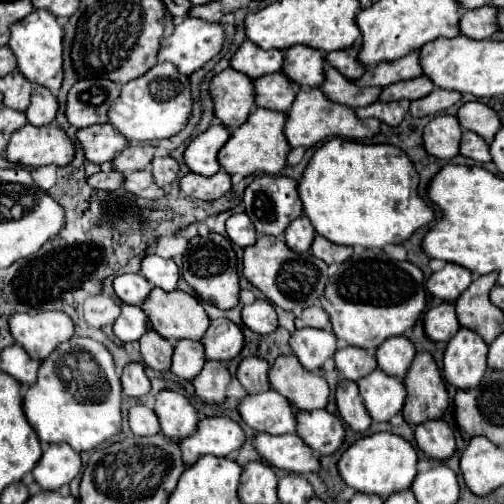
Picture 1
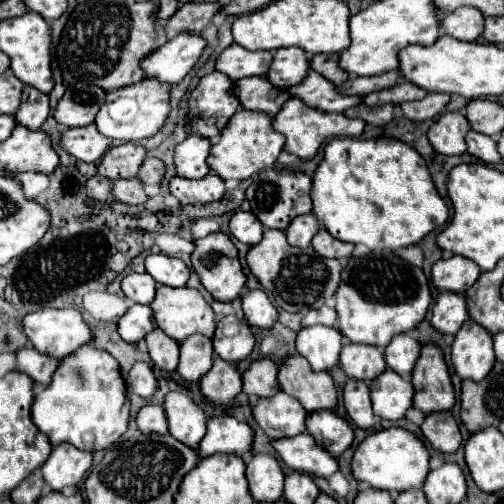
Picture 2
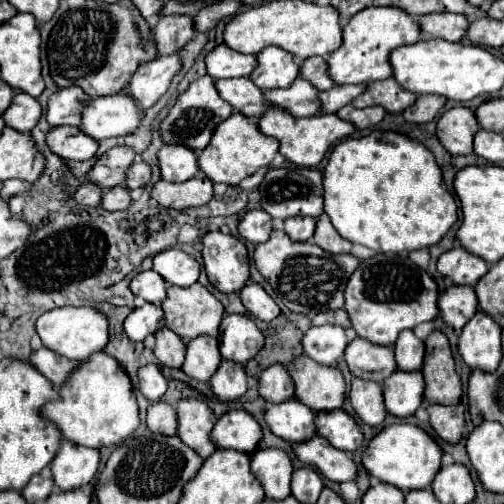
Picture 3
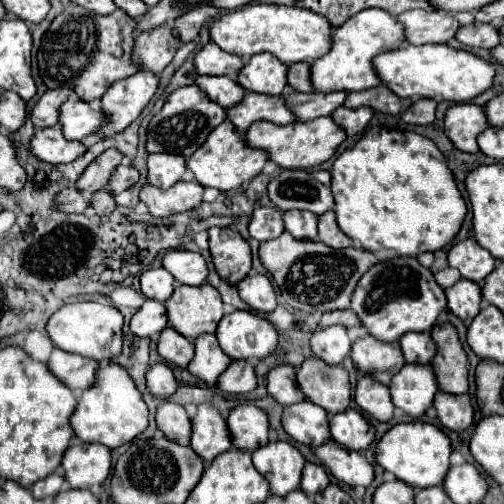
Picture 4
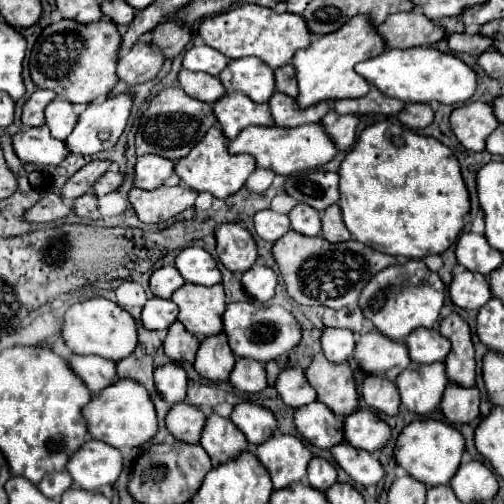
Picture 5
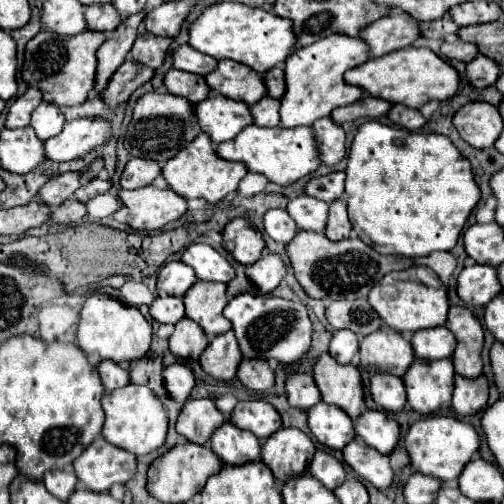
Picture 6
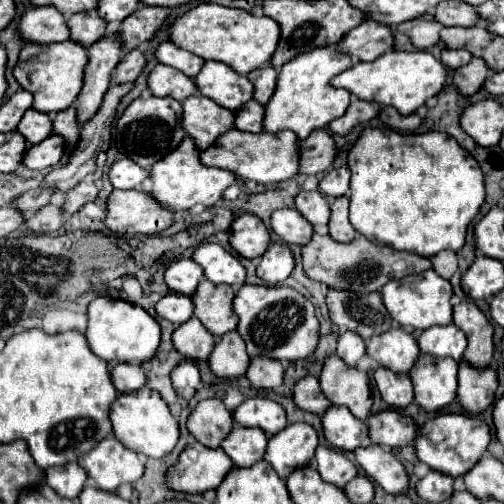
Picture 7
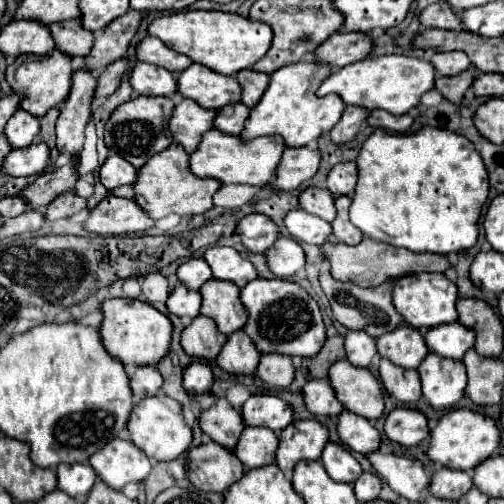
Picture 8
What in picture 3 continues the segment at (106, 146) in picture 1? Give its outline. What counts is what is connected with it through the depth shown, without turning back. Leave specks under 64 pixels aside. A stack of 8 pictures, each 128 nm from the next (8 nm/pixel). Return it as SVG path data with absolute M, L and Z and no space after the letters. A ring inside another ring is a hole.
M56 126L46 134L48 148L60 156L62 160L90 160L96 150L98 142L90 136L84 136L84 132L78 130L78 126Z

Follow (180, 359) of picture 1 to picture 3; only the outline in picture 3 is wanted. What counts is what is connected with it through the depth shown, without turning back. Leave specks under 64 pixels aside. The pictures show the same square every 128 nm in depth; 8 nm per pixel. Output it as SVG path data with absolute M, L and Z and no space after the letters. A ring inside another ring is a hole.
M196 336L188 344L188 354L182 370L200 382L208 382L212 374L218 370L220 362L222 362L222 356L218 350L218 338Z

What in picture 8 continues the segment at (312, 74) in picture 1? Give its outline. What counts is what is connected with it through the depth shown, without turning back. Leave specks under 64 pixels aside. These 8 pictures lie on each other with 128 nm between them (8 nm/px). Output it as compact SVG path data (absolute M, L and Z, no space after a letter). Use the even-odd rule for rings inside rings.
M192 64L178 76L176 94L194 100L202 108L218 110L224 104L240 102L240 84L234 76L218 76L218 72Z

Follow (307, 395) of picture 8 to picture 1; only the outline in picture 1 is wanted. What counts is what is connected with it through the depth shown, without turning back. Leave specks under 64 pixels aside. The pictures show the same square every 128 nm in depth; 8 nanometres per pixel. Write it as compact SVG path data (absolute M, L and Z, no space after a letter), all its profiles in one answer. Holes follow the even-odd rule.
M248 356L240 362L240 366L236 370L236 378L240 380L240 384L244 386L244 390L248 394L266 392L266 390L270 390L268 368L270 368L270 364L266 360L256 358L256 356Z

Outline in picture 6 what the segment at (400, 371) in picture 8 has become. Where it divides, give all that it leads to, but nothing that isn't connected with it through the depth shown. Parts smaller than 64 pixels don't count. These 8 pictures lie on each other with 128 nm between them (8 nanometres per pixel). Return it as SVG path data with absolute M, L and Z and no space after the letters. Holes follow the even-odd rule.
M374 374L372 376L372 396L376 404L380 404L384 410L396 414L402 412L406 404L406 388L402 378L396 378L392 374Z

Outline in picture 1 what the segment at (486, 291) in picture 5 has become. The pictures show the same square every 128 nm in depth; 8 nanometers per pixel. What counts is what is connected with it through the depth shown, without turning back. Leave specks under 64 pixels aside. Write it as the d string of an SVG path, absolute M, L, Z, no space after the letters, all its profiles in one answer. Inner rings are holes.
M442 302L430 308L424 316L424 330L426 330L426 336L434 342L448 342L460 330L454 304Z

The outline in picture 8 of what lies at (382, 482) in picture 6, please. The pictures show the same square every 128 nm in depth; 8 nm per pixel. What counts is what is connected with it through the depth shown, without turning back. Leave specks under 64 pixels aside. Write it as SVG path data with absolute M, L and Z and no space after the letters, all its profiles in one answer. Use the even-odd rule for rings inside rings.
M372 452L368 454L368 460L372 462L376 474L388 482L388 486L412 500L418 502L422 492L430 486L430 474L424 470L424 464L416 458L404 458L396 454L382 454L382 452Z

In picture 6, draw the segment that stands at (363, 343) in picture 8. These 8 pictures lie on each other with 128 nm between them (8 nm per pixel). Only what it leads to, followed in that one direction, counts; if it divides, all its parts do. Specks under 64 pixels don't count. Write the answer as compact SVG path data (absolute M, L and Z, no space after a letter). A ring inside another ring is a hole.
M336 330L330 342L330 354L340 364L350 364L352 356L358 352L358 336L348 330Z

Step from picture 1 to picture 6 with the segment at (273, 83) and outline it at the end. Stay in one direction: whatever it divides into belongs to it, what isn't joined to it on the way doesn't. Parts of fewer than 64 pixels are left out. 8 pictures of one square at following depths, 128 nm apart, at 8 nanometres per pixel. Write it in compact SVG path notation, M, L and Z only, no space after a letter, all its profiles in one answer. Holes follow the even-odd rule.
M174 68L164 74L164 88L168 94L184 96L186 100L192 100L192 104L198 104L210 92L210 88L202 76L174 70Z

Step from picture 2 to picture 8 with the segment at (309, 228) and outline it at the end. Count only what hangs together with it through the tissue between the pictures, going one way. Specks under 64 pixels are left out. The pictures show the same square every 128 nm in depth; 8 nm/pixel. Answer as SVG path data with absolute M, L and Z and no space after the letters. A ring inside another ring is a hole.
M310 186L300 194L300 206L314 214L320 216L326 222L332 222L336 218L336 208L334 208L334 196L332 192L328 192L326 188L318 188L318 186Z

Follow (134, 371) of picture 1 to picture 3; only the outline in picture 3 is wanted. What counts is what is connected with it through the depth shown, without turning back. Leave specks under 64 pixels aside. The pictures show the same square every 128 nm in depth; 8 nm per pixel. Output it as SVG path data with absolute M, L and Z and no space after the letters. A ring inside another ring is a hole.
M154 364L142 366L138 372L138 378L140 378L140 392L150 402L158 402L164 396L166 388L168 388L168 380L164 378L160 366L154 366Z

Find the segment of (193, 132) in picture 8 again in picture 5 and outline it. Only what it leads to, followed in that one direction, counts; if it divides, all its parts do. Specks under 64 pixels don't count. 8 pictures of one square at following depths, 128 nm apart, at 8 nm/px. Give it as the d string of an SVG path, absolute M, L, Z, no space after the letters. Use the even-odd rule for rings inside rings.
M240 92L224 94L220 100L214 102L212 112L228 140L234 140L246 126L272 124L272 118L268 116L268 104L256 104L246 96L240 96Z

